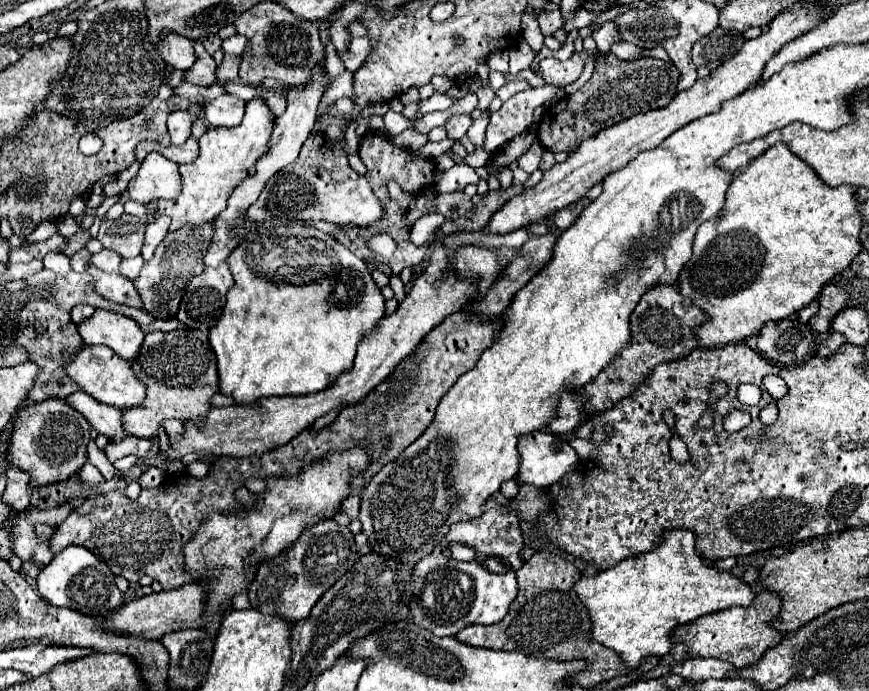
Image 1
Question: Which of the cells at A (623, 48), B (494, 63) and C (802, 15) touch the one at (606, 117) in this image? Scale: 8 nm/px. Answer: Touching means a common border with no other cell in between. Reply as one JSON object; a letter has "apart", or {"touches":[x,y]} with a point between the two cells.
{"A":{"touches":[620,58]},"B":"apart","C":{"touches":[624,120]}}

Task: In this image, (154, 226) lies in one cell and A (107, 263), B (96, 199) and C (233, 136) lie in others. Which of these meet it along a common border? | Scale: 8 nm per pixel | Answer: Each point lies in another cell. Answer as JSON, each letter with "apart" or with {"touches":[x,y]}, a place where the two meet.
{"A":"apart","B":"apart","C":{"touches":[168,217]}}

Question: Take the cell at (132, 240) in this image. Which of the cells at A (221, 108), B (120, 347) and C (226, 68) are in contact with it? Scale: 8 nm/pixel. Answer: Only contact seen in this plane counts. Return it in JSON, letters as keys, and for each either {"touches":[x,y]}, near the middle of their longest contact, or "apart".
{"A":"apart","B":"apart","C":"apart"}

